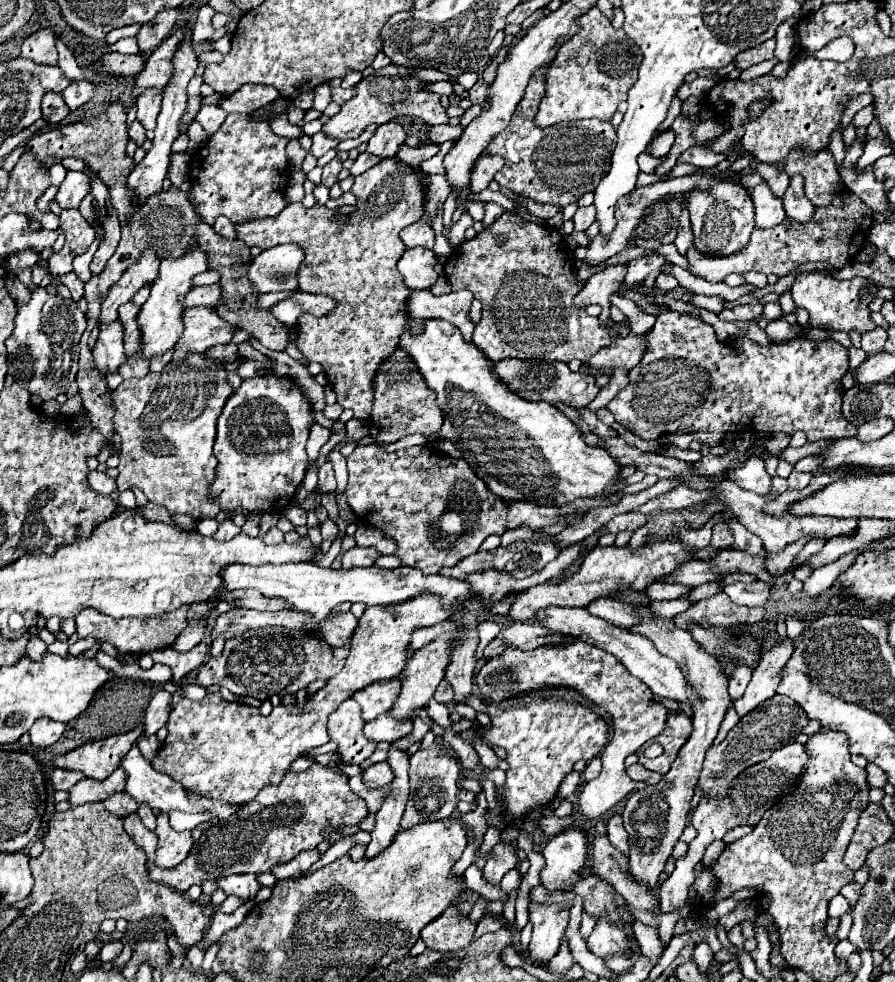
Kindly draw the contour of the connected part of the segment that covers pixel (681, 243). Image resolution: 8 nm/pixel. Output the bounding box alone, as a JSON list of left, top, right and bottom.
[676,206,692,256]

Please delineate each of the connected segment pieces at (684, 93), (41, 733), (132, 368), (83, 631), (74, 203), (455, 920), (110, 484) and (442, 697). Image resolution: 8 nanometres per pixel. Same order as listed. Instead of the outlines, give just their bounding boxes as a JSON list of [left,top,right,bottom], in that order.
[[678,75,720,100],[28,718,66,746],[118,352,150,378],[76,606,188,654],[56,168,98,208],[420,906,478,950],[90,470,116,494],[434,680,454,704]]

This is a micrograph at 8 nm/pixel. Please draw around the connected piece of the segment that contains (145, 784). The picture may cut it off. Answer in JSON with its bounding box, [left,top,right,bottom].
[122,744,238,832]

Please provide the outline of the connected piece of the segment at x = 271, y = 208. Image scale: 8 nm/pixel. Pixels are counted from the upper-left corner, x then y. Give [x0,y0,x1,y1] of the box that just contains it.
[190,114,290,226]

